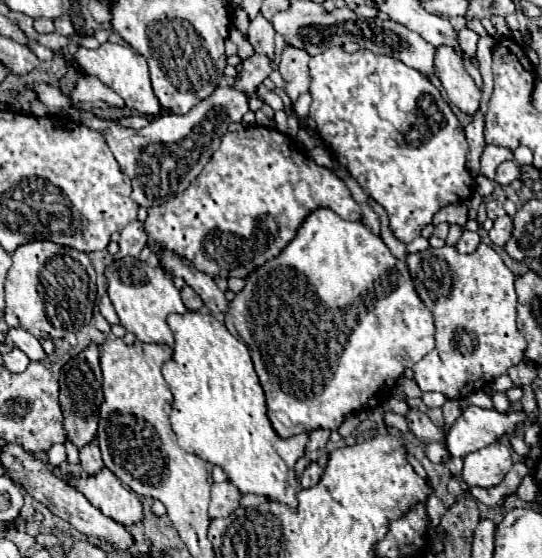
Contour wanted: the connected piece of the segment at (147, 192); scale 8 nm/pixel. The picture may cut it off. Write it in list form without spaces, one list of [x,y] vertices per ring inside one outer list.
[[[35,84],[33,90],[37,92],[39,100],[49,108],[49,112],[69,114],[77,118],[81,124],[93,130],[101,130],[105,134],[107,144],[115,154],[115,160],[133,182],[131,198],[139,206],[147,206],[147,208],[169,202],[179,192],[183,192],[191,184],[191,180],[203,170],[203,166],[209,162],[211,154],[219,148],[221,136],[227,132],[227,126],[231,122],[241,122],[243,114],[249,112],[245,94],[233,88],[217,88],[209,98],[205,98],[193,110],[189,110],[189,114],[183,116],[165,114],[151,120],[151,124],[141,130],[133,130],[133,128],[121,130],[121,126],[113,126],[111,120],[99,120],[87,114],[85,110],[81,110],[79,106],[73,106],[67,100],[67,96],[63,96],[63,92],[55,86]]]

